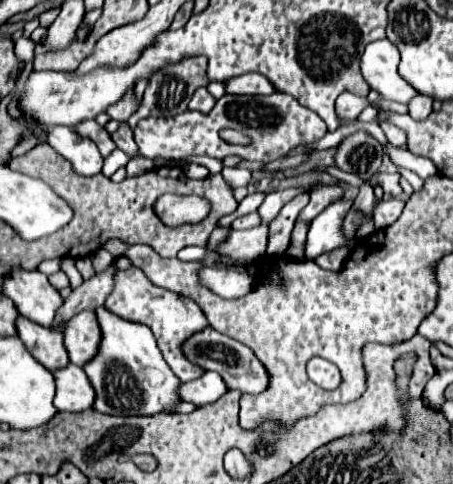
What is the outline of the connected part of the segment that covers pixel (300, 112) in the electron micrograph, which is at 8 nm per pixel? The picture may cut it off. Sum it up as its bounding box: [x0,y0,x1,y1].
[134,92,326,162]

